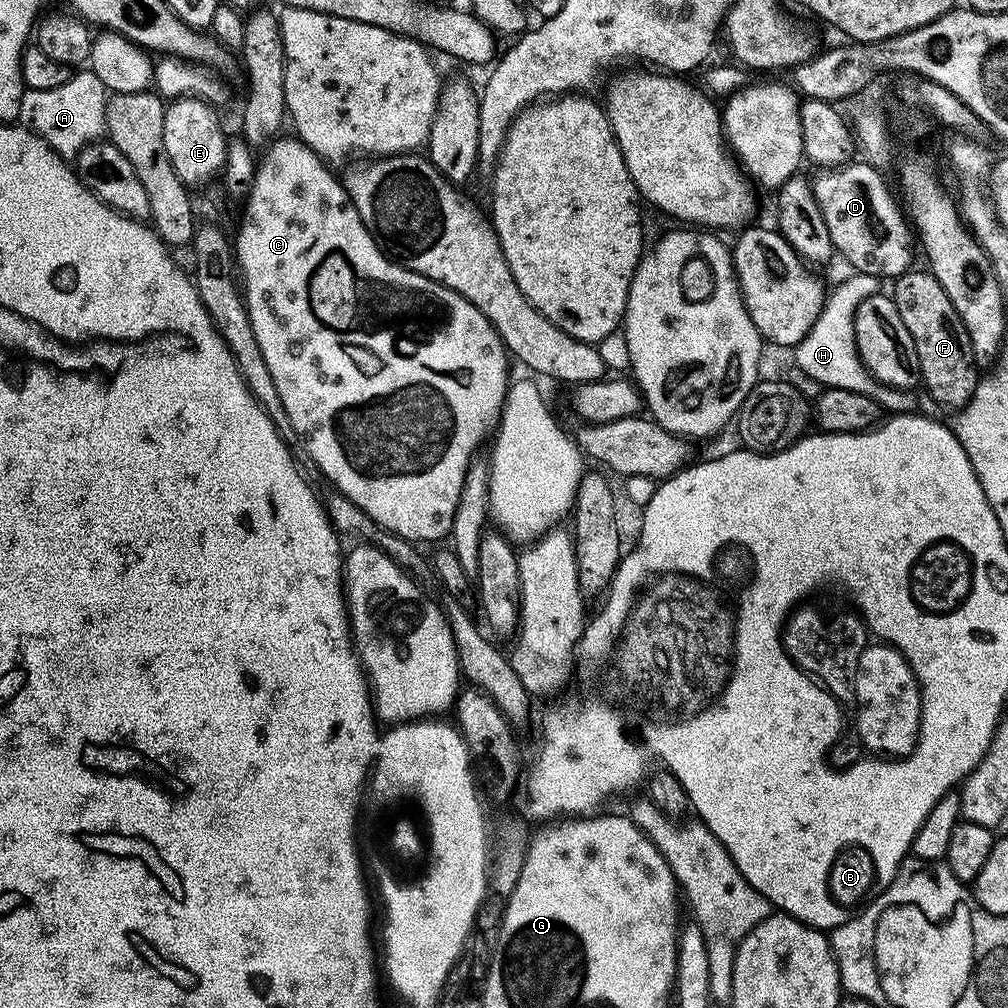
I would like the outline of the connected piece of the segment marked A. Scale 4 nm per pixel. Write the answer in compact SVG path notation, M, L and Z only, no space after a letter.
M80 70L69 75L62 86L54 86L54 90L25 91L20 107L19 123L23 127L41 136L53 150L65 158L79 157L90 144L95 144L105 135L106 106L109 93L103 82L90 70Z

